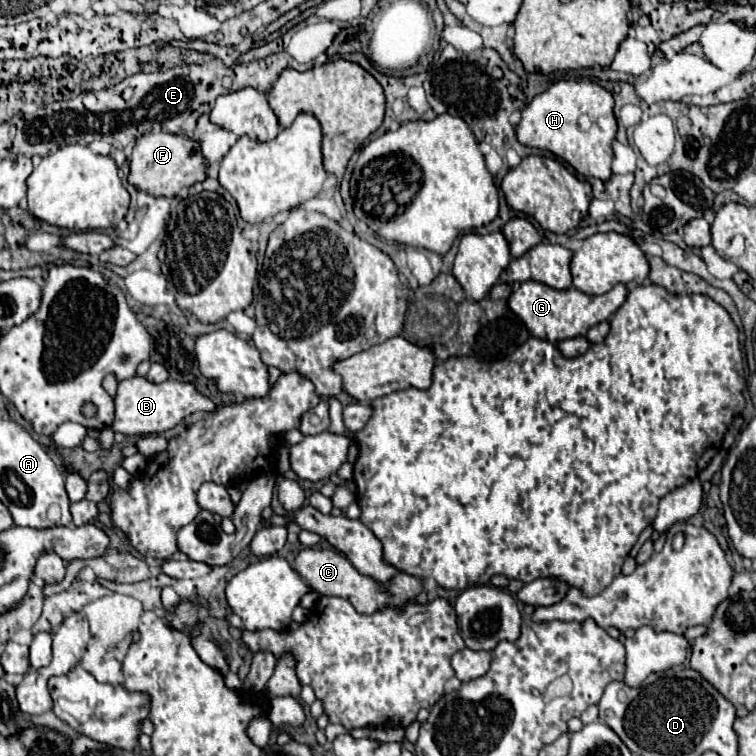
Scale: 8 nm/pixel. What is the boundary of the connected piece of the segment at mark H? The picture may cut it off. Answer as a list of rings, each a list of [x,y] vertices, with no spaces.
[[[557,81],[543,93],[535,95],[521,111],[521,121],[515,127],[519,143],[551,151],[559,159],[565,159],[577,173],[585,177],[599,177],[607,181],[611,177],[611,143],[617,133],[617,121],[613,115],[613,97],[607,89],[593,81]]]

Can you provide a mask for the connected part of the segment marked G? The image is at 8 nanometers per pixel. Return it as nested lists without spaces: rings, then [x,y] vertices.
[[[525,281],[509,297],[509,307],[517,317],[523,319],[531,335],[545,339],[549,343],[557,343],[563,339],[585,335],[587,329],[595,327],[597,323],[609,321],[611,315],[619,309],[619,305],[623,305],[625,299],[627,299],[627,287],[623,283],[615,285],[611,291],[603,295],[585,295],[583,291],[577,289],[559,291],[539,281]]]

